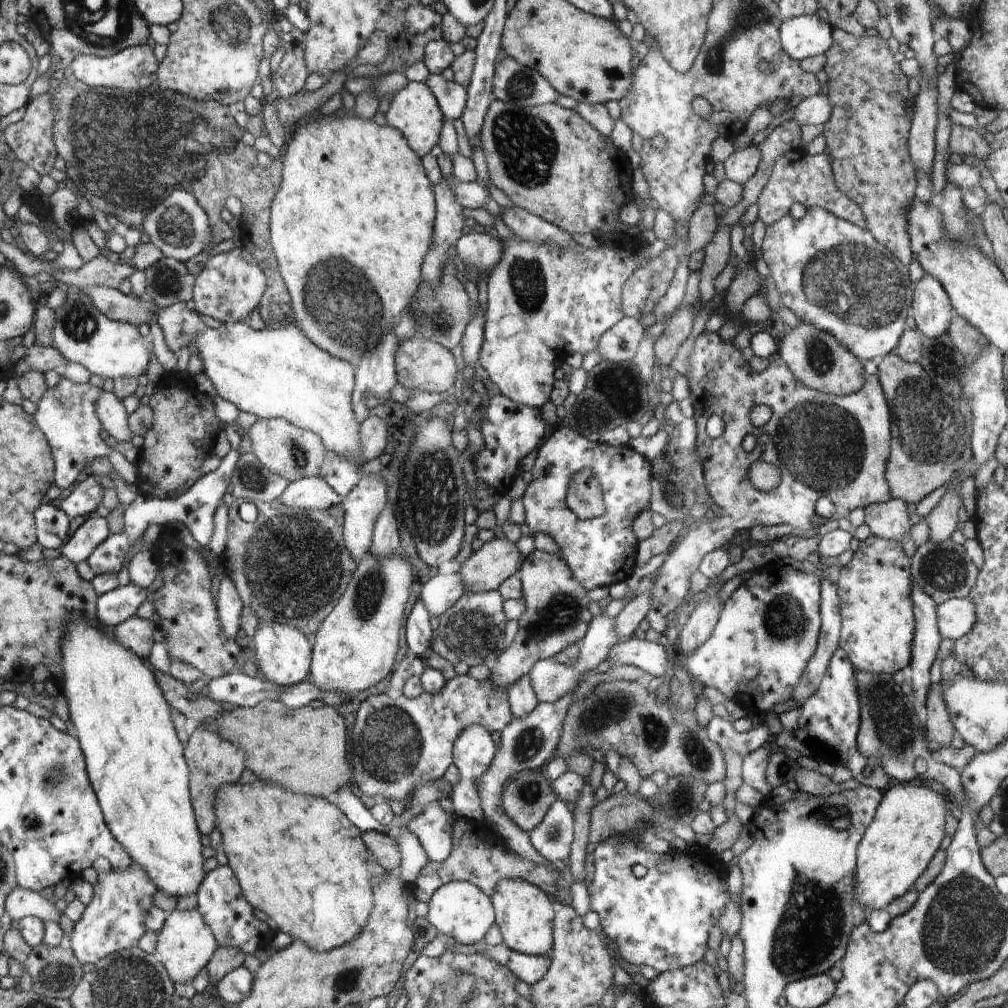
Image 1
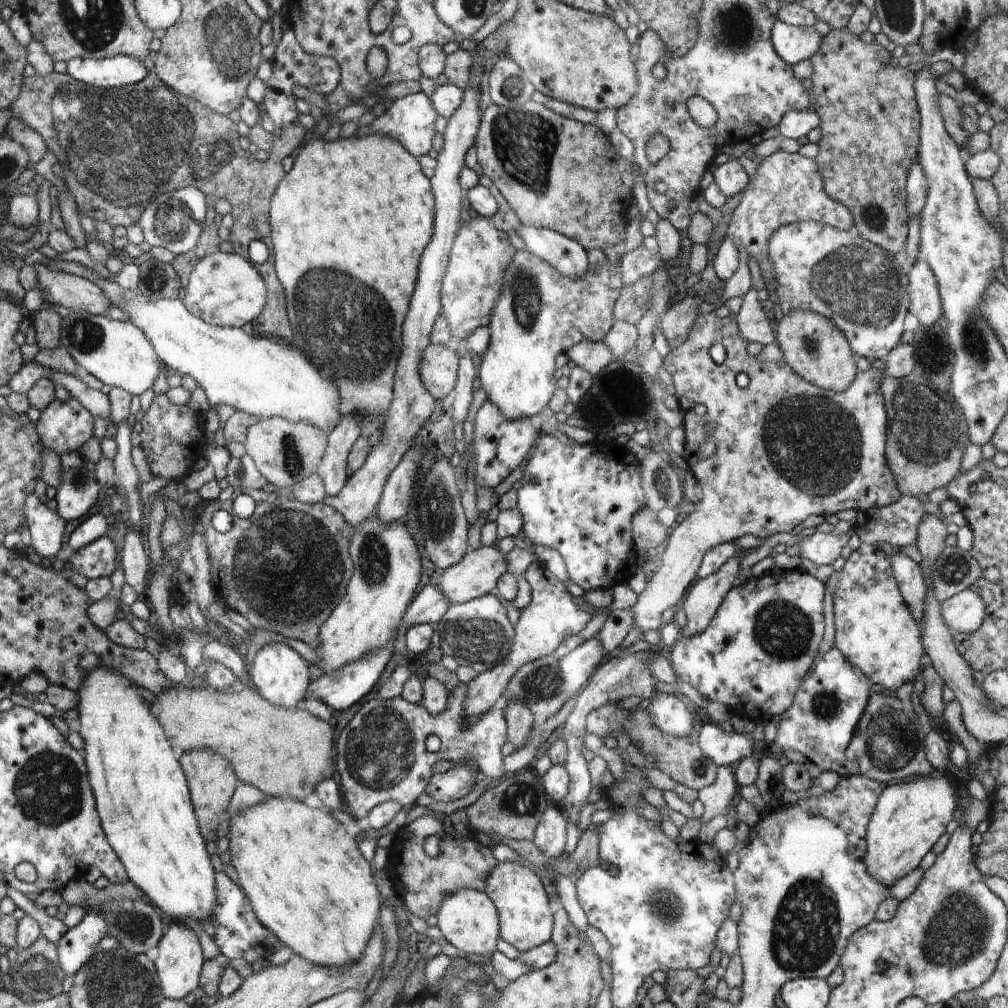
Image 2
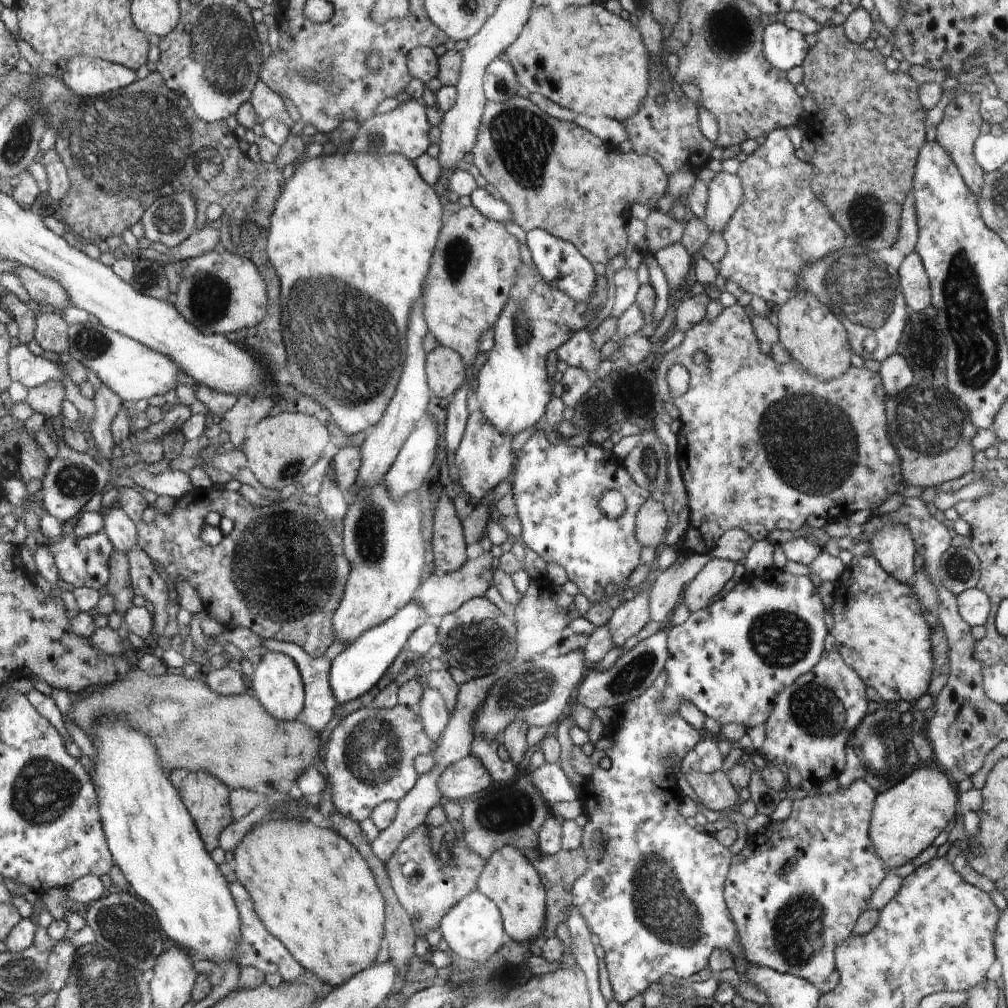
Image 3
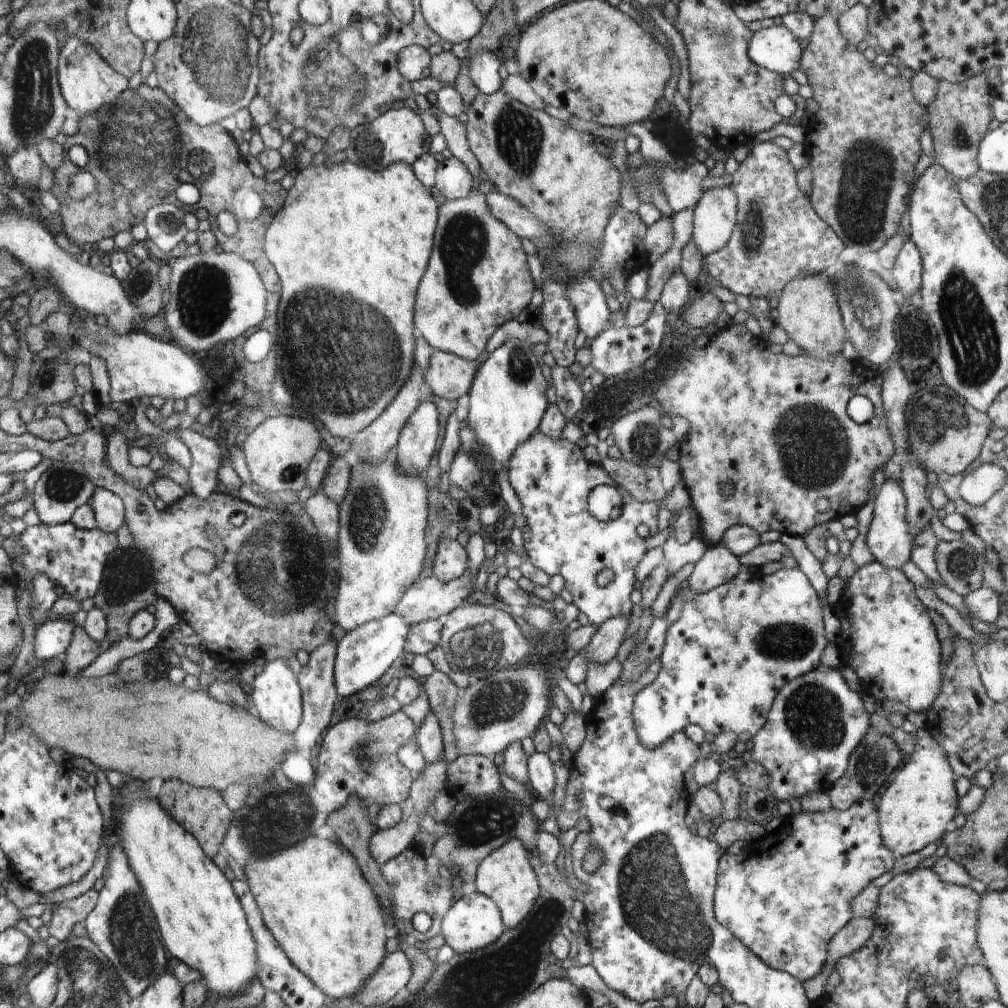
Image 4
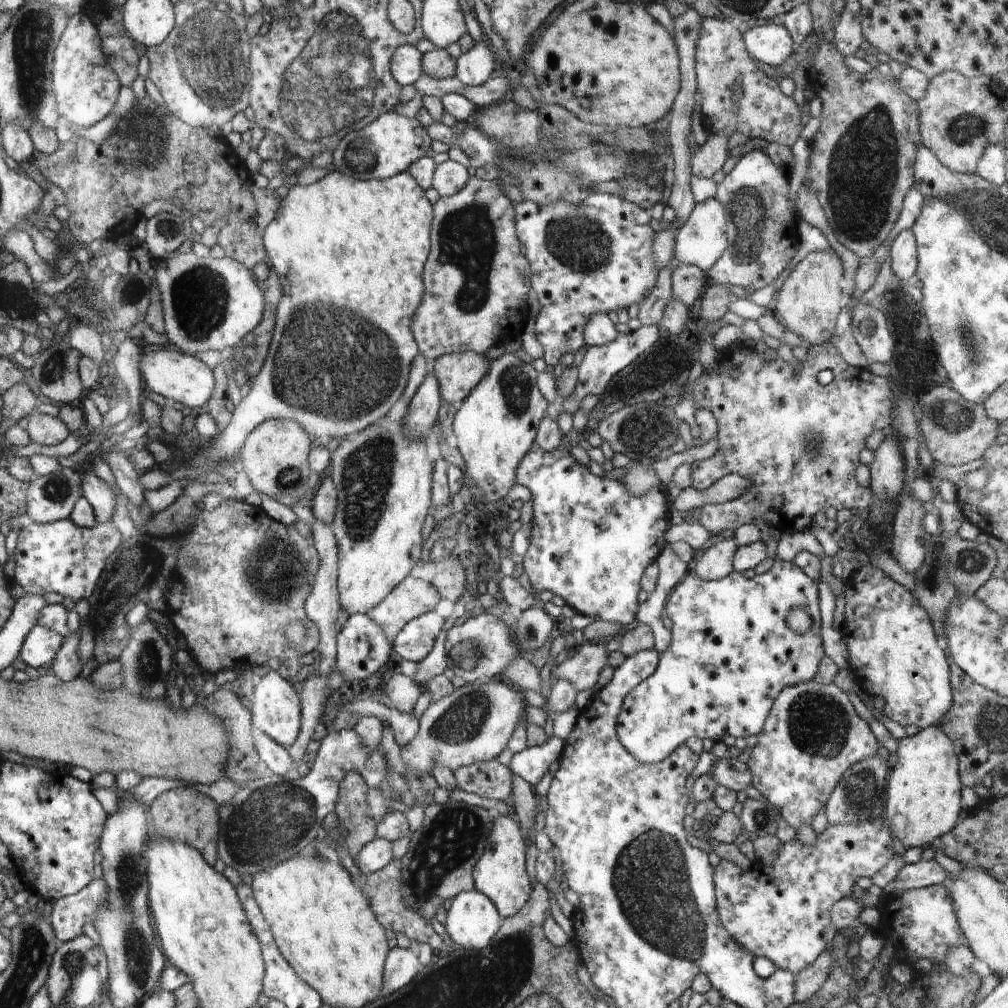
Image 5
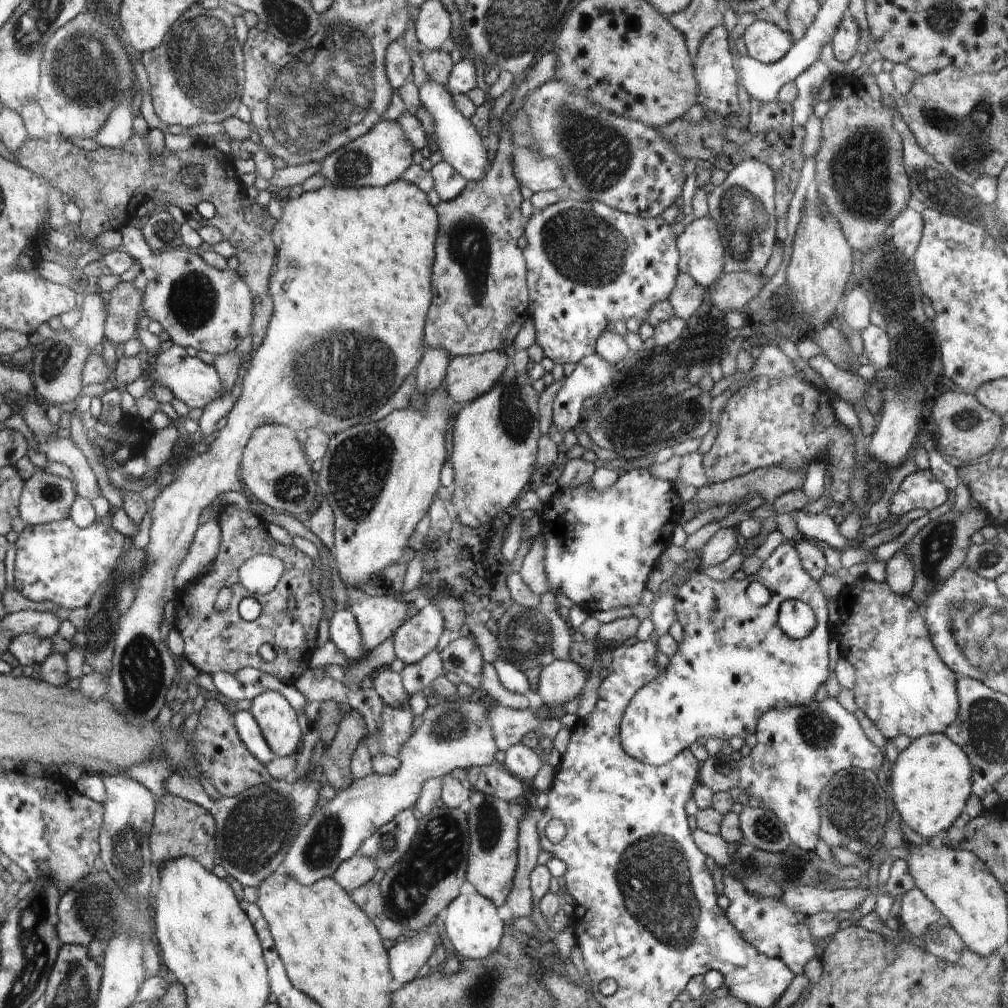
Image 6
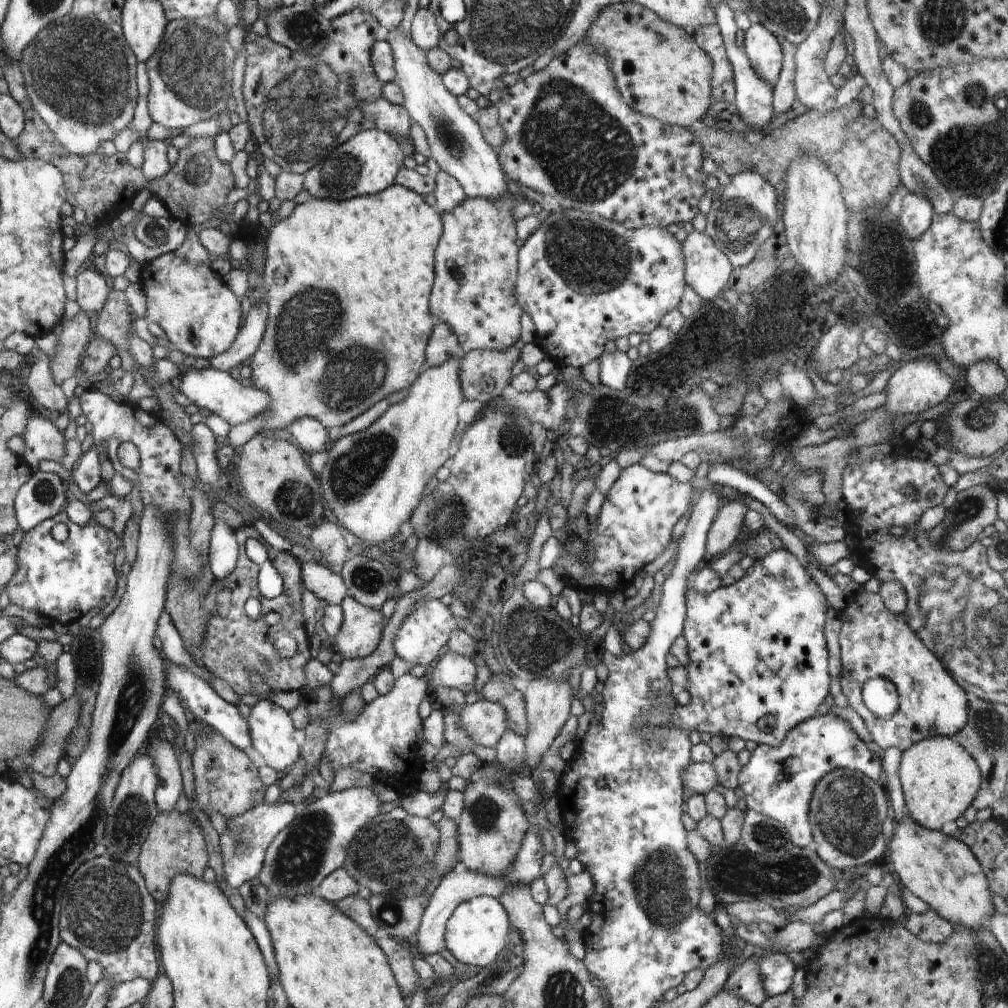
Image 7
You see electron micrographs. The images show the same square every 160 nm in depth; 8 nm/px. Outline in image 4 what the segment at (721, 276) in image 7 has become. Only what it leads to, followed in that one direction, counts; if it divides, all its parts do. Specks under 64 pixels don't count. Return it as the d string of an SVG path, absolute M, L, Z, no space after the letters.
M730 185L703 192L693 211L691 240L704 260L726 247L736 225L736 210L736 194Z

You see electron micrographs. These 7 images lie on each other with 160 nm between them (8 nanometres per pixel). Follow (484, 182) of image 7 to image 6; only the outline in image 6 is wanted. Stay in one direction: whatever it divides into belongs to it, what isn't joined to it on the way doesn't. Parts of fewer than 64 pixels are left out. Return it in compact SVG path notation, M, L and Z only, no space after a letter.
M431 79L419 88L419 92L421 105L435 120L434 134L439 139L438 152L442 155L443 161L447 161L448 165L456 169L467 182L484 179L492 165L488 161L486 141L471 124L471 120L456 108L452 94Z

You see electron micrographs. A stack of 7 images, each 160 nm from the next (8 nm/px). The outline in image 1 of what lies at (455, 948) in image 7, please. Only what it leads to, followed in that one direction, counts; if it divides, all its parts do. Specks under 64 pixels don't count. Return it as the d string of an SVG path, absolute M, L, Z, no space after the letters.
M468 881L446 883L429 900L428 923L436 932L452 936L462 944L478 944L494 924L494 911L490 898L481 888Z

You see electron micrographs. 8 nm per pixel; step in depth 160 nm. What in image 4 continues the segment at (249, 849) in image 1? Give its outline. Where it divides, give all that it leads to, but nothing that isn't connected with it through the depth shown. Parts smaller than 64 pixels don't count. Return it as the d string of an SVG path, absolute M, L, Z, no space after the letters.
M314 836L302 844L274 852L272 856L260 856L243 869L264 925L292 965L326 997L342 1001L354 996L368 977L378 970L386 956L386 918L382 918L384 912L380 912L377 894L372 892L365 874L360 872L357 858L333 837L321 840Z

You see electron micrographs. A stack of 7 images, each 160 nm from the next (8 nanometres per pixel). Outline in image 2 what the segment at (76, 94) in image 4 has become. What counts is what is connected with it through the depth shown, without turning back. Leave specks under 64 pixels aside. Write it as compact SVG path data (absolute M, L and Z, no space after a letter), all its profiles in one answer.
M128 56L104 59L73 59L66 62L66 73L76 82L94 88L119 88L138 84L149 75L144 61Z

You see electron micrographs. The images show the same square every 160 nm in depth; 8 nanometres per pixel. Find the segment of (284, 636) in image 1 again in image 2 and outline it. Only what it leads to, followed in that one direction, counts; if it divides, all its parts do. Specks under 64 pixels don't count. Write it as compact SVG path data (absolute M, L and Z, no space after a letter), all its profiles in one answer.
M272 642L265 644L258 650L256 658L248 666L250 680L253 681L253 688L274 706L280 708L296 708L302 706L306 694L312 684L308 663L294 648L284 642Z

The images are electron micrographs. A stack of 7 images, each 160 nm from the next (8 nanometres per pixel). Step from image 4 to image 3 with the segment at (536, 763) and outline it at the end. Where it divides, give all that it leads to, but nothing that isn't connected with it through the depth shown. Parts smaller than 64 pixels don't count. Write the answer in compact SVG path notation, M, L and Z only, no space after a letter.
M546 760L529 777L549 806L557 802L572 802L577 798L566 774L554 761Z

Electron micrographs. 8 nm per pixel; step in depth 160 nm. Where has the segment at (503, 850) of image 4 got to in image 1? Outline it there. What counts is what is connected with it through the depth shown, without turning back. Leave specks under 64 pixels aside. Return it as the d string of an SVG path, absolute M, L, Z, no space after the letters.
M504 879L494 891L493 903L497 911L496 926L500 929L500 934L508 948L527 955L551 956L556 909L544 890L528 881Z

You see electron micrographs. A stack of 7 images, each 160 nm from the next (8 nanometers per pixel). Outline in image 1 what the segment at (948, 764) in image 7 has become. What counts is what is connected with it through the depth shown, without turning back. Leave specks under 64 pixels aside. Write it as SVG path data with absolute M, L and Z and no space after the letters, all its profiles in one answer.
M893 782L886 788L882 800L876 809L874 818L865 830L857 848L856 886L854 889L857 901L868 912L872 910L887 910L888 905L906 894L916 879L927 869L928 863L938 852L940 842L945 836L945 816L947 798L926 786L916 786L910 783Z

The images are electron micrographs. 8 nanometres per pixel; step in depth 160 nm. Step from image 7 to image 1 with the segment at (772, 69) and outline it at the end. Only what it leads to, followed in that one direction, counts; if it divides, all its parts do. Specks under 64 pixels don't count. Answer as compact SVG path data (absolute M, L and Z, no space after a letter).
M817 13L783 19L779 28L783 49L797 61L824 55L833 43L830 22Z

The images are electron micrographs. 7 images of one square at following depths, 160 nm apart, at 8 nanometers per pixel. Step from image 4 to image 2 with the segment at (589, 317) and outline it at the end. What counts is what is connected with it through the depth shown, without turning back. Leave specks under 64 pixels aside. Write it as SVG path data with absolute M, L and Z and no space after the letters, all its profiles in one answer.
M525 226L519 232L526 248L534 256L548 262L562 276L582 278L589 268L587 251L576 240L548 228Z

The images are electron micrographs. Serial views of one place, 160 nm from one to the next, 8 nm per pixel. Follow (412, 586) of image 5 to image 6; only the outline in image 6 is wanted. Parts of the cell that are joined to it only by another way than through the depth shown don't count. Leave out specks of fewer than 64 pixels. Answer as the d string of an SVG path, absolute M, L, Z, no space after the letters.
M346 586L349 598L349 612L356 618L367 650L379 647L397 633L397 629L404 625L412 613L417 611L412 602L404 602L396 596L368 596L368 594L354 588Z

